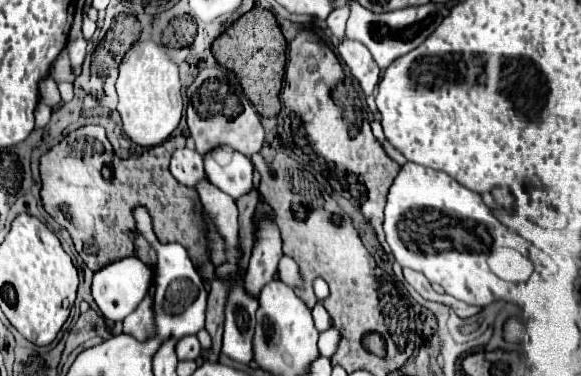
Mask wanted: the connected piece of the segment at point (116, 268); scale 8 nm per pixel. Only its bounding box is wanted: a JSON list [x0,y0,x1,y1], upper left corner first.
[91,256,151,322]

